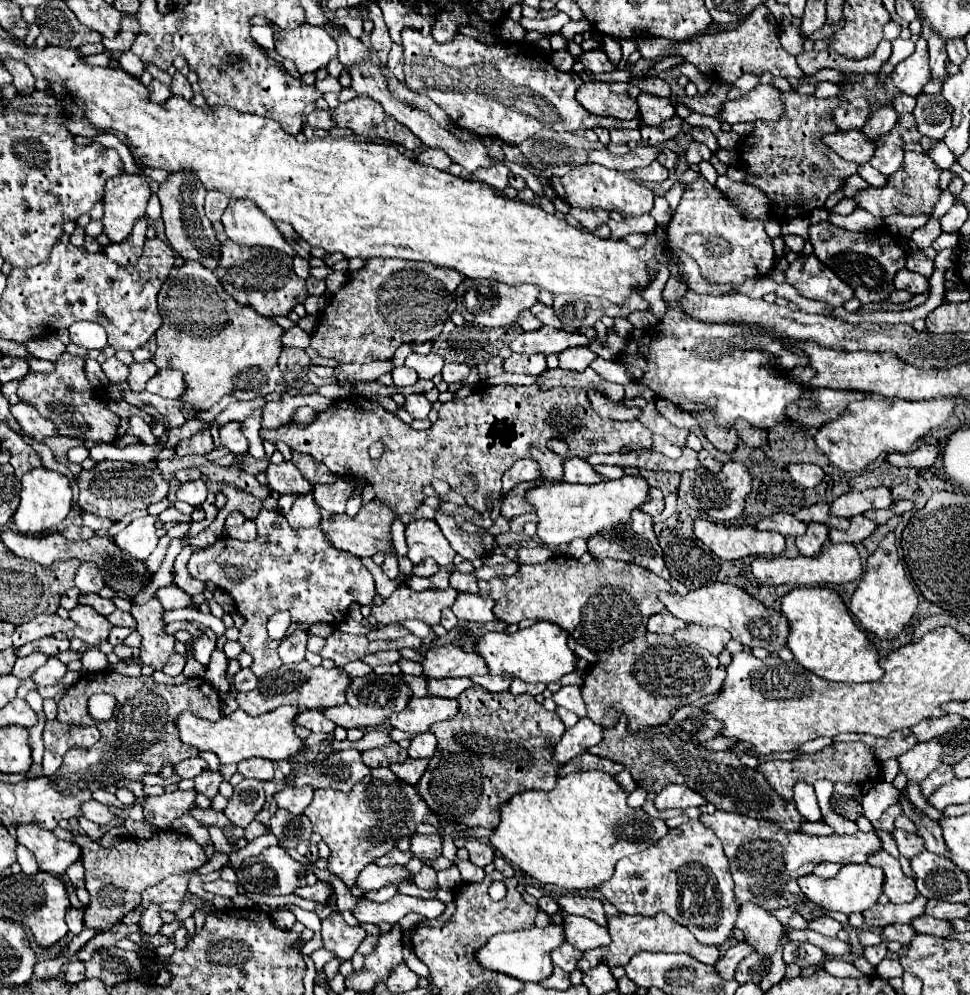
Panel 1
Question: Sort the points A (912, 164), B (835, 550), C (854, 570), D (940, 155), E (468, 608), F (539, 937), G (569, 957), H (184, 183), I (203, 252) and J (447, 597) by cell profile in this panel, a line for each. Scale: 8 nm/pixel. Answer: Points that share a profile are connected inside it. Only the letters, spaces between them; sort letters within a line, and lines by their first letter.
A
B C
D
E
F
G
H I
J

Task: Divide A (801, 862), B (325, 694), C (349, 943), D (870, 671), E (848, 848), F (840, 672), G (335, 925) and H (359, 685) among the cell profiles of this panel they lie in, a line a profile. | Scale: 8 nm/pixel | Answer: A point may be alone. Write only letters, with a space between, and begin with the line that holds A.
A E
B
C G
D F
H

